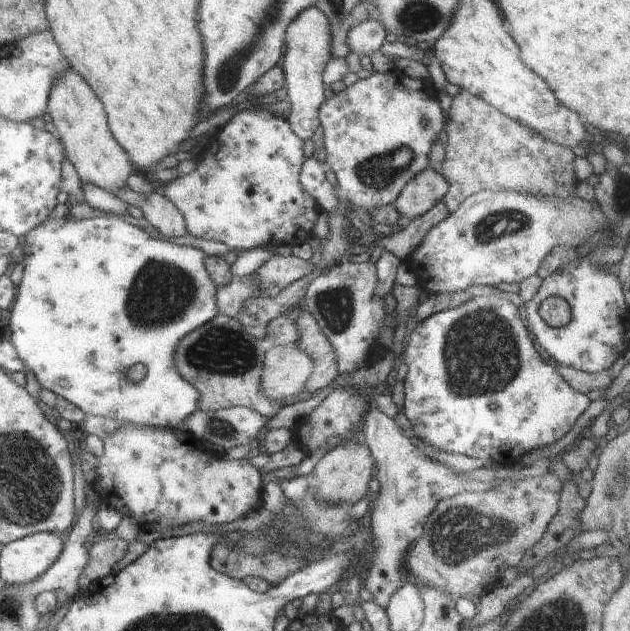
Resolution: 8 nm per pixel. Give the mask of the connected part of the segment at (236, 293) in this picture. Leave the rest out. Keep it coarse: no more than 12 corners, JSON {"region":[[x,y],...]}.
{"region":[[232,276],[216,289],[219,313],[235,318],[251,296],[258,298],[248,277]]}

